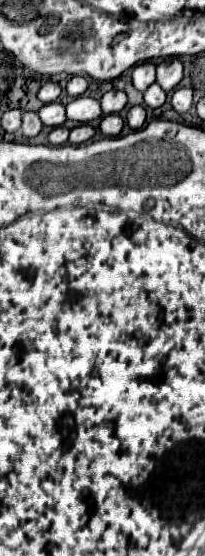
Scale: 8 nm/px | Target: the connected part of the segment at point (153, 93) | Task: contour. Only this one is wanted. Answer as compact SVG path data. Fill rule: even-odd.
M153 83L153 85L145 91L145 103L147 103L149 107L153 107L153 109L161 107L161 105L165 103L165 99L167 99L167 93L165 93L157 83Z

